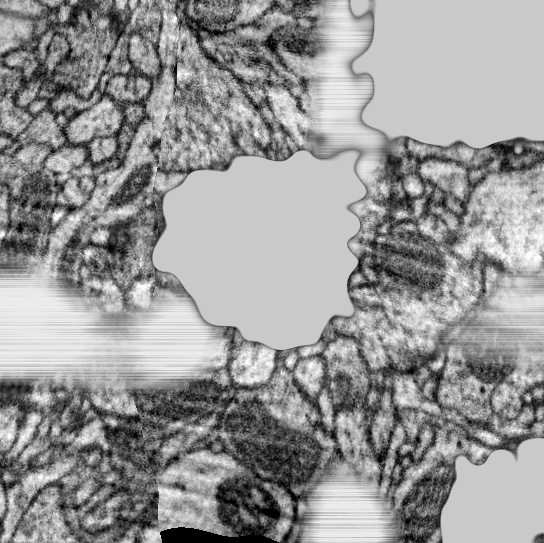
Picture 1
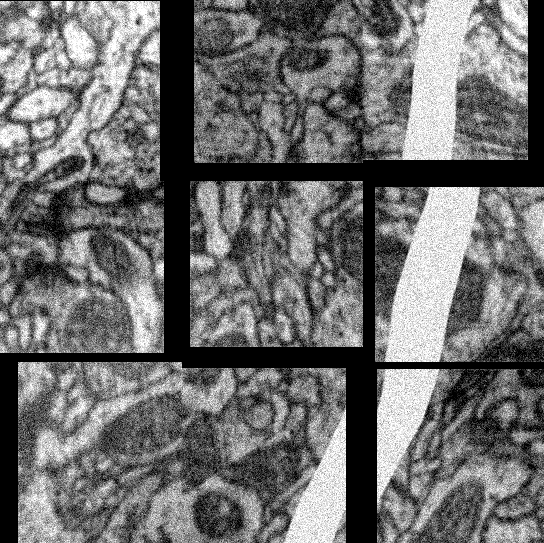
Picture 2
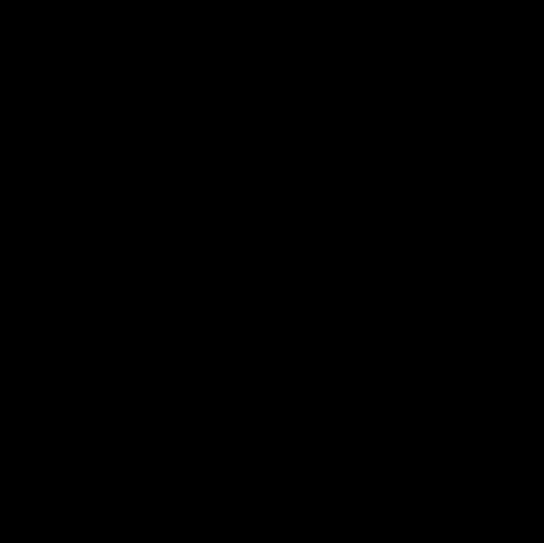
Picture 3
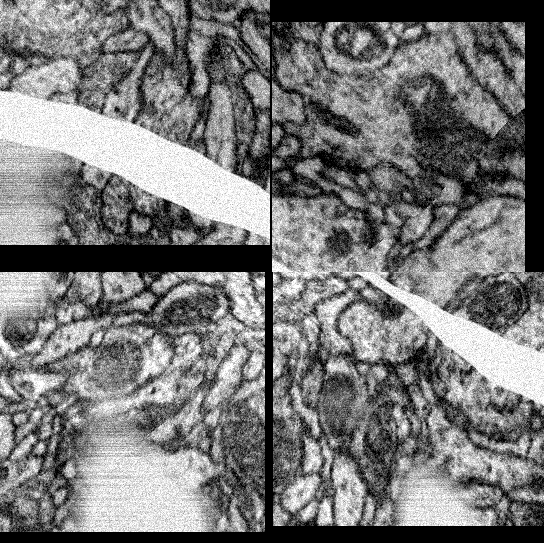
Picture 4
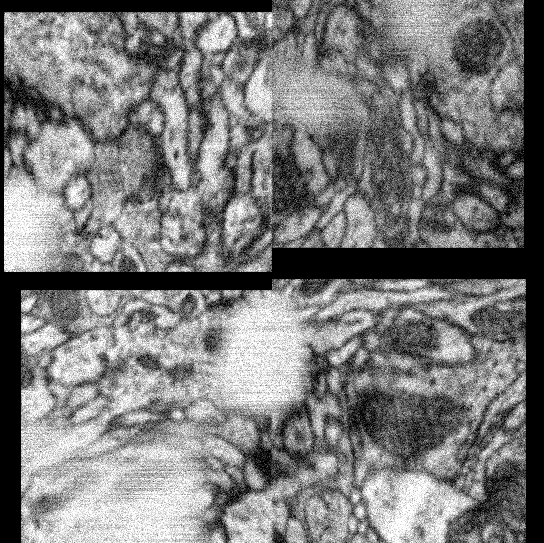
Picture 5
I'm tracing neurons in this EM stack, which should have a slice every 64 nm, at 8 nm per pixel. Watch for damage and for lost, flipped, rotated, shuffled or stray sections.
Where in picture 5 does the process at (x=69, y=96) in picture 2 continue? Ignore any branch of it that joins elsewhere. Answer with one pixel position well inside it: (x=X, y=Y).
(x=58, y=155)

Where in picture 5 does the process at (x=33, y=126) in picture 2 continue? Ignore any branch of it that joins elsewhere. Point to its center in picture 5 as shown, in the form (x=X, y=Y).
(x=77, y=195)

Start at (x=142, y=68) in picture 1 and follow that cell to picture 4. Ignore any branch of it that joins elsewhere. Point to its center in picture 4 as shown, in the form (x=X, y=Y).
(x=146, y=16)

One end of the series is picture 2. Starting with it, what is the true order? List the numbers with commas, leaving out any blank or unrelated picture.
2, 1, 4, 5

